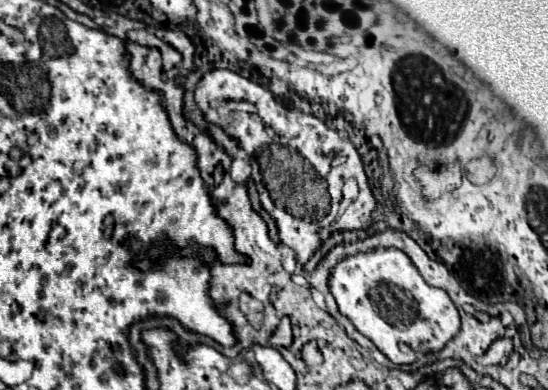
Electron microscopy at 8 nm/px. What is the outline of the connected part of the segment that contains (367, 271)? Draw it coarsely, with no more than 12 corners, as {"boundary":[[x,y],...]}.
{"boundary":[[396,248],[338,262],[340,312],[392,364],[460,332],[448,294]]}

